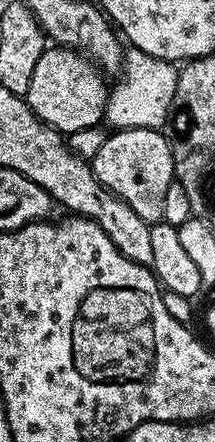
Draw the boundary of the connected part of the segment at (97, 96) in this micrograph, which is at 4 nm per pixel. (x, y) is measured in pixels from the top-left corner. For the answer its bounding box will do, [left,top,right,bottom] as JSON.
[23,47,107,135]

